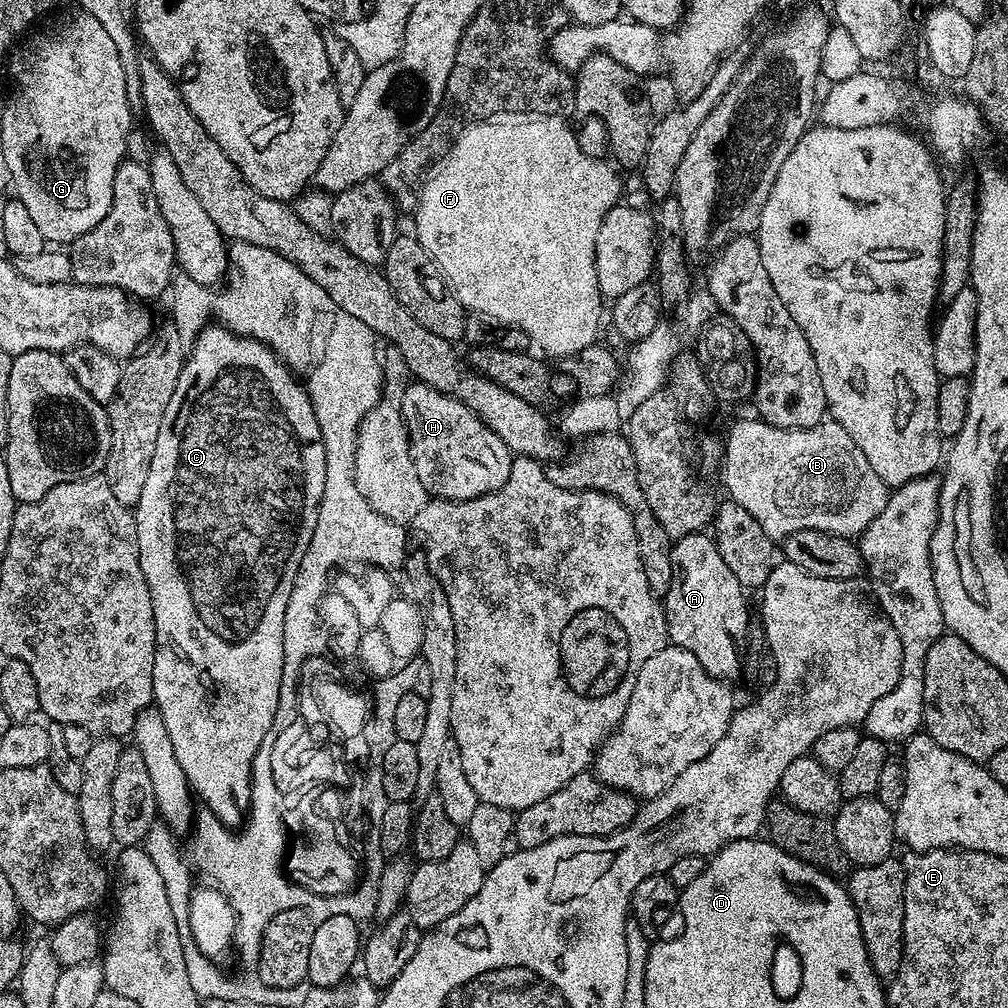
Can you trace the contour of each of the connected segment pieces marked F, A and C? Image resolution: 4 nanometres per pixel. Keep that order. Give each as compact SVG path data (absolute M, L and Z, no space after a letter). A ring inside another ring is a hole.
M489 112L483 118L476 118L469 128L461 127L448 153L436 161L427 173L426 179L418 189L418 199L414 209L416 229L414 235L429 256L442 269L447 287L456 301L472 314L479 314L498 324L509 324L526 330L529 341L540 348L545 348L555 358L573 356L586 346L597 343L600 332L600 304L602 297L596 273L596 243L598 232L608 211L621 203L620 176L604 160L595 160L584 153L582 145L576 141L574 133L568 129L565 117L547 112Z
M695 532L694 534L686 534L685 536L679 537L673 543L672 546L672 581L670 582L670 586L668 587L667 594L662 597L662 603L664 606L664 617L666 618L666 622L668 623L668 639L671 643L678 645L680 648L685 648L686 650L690 650L690 654L694 654L694 658L698 658L698 662L702 662L702 670L706 670L711 674L711 676L715 676L725 682L732 682L732 679L735 678L736 675L740 672L740 667L744 664L744 648L746 652L746 645L749 643L750 640L750 631L748 632L748 600L746 597L746 590L741 584L738 582L738 578L734 578L734 573L730 571L730 566L726 566L726 562L722 562L722 554L718 550L718 546L716 545L715 539L711 535L705 534L704 532Z
M223 326L203 327L195 340L196 345L193 348L191 345L187 353L182 374L178 374L178 386L174 386L170 406L166 406L166 414L162 414L158 446L154 446L150 474L146 474L146 486L142 486L142 498L138 498L134 515L140 565L146 586L150 586L156 623L156 653L152 671L154 706L162 714L162 722L166 722L166 730L170 730L174 758L178 758L178 766L182 766L193 793L208 803L205 804L207 811L213 812L225 827L236 830L245 823L246 813L252 806L252 759L258 754L258 746L262 746L262 738L266 738L266 730L270 730L280 705L286 606L300 570L302 554L306 554L306 546L310 546L310 538L314 538L314 530L318 526L318 510L323 491L326 490L326 446L322 442L322 430L316 421L314 406L303 383L293 376L267 344L251 336L238 336Z

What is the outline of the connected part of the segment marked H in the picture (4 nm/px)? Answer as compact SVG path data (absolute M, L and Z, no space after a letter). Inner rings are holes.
M412 382L402 394L400 409L404 415L404 425L408 427L408 441L412 444L412 457L415 469L418 470L418 478L422 478L422 486L433 497L445 500L478 498L482 494L498 490L510 478L513 452L506 446L506 442L502 442L502 438L498 438L498 434L494 434L494 430L486 426L486 422L482 422L482 418L475 416L455 396Z

